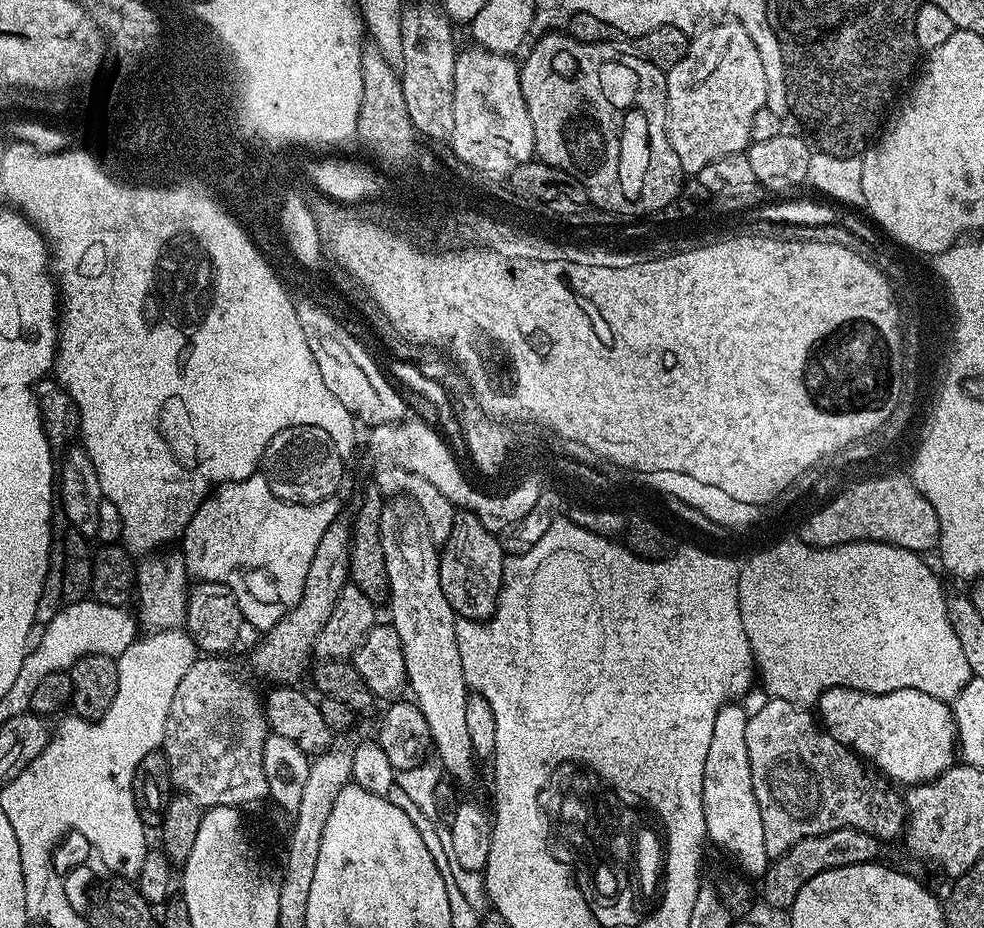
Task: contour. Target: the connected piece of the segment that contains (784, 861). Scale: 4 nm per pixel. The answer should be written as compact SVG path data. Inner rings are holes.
M854 828L836 829L820 836L803 838L775 859L769 865L767 874L761 877L762 900L772 910L789 911L799 890L810 878L830 868L871 863L879 857L878 846L879 839Z

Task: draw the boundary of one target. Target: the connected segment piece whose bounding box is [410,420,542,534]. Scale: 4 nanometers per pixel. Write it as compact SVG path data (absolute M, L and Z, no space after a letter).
M424 421L412 424L412 474L422 474L426 482L435 486L441 494L451 502L456 510L463 510L474 514L486 530L497 534L503 532L510 526L514 526L533 509L542 491L542 484L536 480L524 480L513 492L505 496L491 496L488 492L479 492L470 481L464 477L462 469L456 465L456 456L448 449L448 444L439 436L437 429L430 427Z

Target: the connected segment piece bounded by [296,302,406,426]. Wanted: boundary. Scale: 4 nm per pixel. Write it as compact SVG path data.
M315 302L299 305L296 317L300 319L306 346L318 362L318 374L330 389L330 394L350 410L361 425L390 424L401 419L406 412L406 400L396 393L397 385L385 375L371 353L345 330L326 309Z

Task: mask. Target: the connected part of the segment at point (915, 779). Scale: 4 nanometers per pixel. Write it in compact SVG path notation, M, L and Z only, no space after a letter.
M831 688L820 695L819 708L818 720L825 732L897 785L926 783L957 763L958 737L951 707L920 690L870 694L853 688Z

